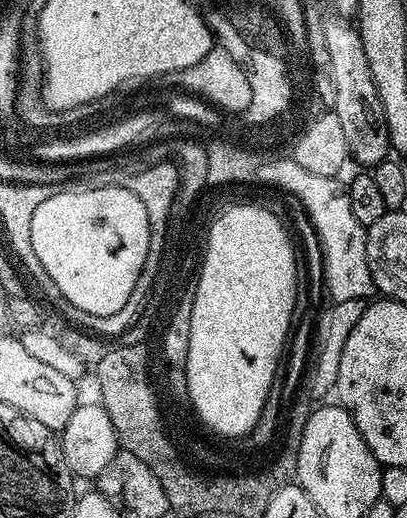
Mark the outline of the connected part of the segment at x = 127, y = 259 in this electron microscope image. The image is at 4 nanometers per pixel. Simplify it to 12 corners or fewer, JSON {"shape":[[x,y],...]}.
{"shape":[[125,187],[59,189],[32,243],[64,300],[115,311],[150,249]]}

